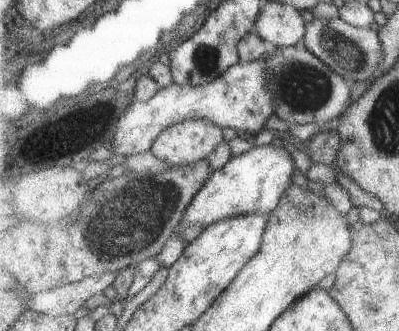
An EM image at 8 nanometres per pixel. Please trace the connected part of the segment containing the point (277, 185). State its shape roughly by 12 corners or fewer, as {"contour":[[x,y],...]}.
{"contour":[[279,141],[230,157],[194,197],[184,245],[218,221],[274,212],[292,184]]}

